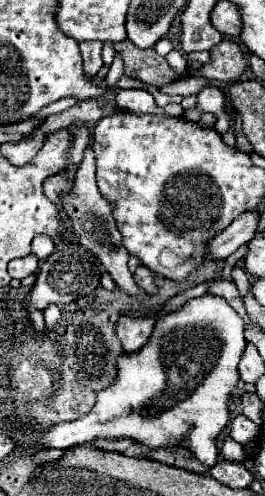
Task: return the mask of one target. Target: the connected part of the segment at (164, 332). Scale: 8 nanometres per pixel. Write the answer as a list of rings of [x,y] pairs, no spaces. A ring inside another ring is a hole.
[[[207,294],[207,296],[185,302],[177,312],[167,314],[155,324],[151,340],[141,348],[141,352],[121,356],[121,360],[117,362],[117,368],[119,368],[117,380],[109,388],[97,394],[97,404],[87,416],[75,422],[63,422],[63,424],[53,426],[41,438],[41,442],[49,448],[69,448],[75,444],[85,444],[93,438],[129,436],[151,448],[163,448],[169,444],[179,444],[183,438],[187,438],[189,448],[199,462],[207,466],[217,464],[217,456],[219,456],[217,436],[229,422],[227,400],[229,400],[231,390],[239,382],[237,364],[241,360],[241,352],[247,346],[243,332],[245,332],[245,322],[223,298]],[[171,368],[177,368],[183,378],[183,386],[177,392],[167,392]]]

